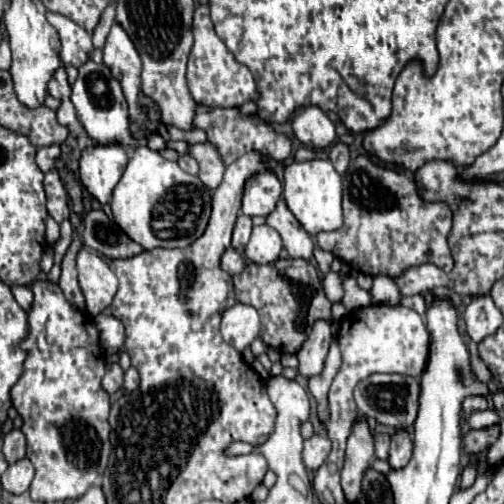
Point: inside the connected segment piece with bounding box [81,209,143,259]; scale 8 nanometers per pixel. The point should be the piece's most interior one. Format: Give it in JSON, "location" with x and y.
{"location":[100,233]}

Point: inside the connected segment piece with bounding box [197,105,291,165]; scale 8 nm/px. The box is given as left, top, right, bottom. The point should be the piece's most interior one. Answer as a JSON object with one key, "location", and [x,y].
{"location":[235,133]}

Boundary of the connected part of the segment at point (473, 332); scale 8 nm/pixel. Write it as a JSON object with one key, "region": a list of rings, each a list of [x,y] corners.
{"region":[[[481,295],[481,297],[473,299],[467,305],[463,319],[467,323],[467,333],[475,343],[493,335],[503,323],[501,311],[495,307],[495,303],[489,295]]]}

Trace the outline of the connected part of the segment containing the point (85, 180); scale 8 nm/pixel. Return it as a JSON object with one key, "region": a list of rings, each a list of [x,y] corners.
{"region":[[[119,143],[111,145],[93,145],[81,153],[79,175],[83,187],[105,205],[111,199],[111,193],[125,171],[129,157]]]}

